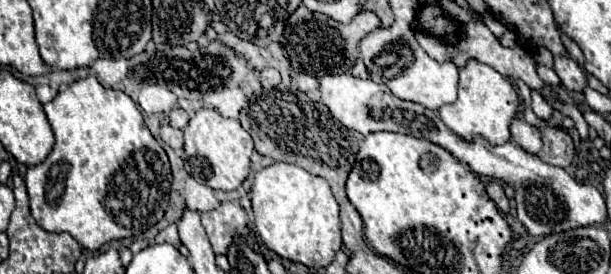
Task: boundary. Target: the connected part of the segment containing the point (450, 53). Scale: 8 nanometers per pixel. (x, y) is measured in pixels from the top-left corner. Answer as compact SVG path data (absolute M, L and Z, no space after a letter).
M482 19L463 24L462 39L457 46L448 47L448 45L439 40L439 38L433 37L426 32L421 32L421 30L418 29L414 30L414 32L420 46L425 52L440 63L450 61L457 66L465 66L465 64L473 58L473 60L479 60L479 62L483 62L483 64L493 66L497 72L501 72L501 74L507 76L507 78L521 78L531 90L541 90L541 88L545 86L545 82L541 82L539 76L537 76L537 72L535 72L535 60L533 60L521 46L517 46L517 48L505 48L505 46L491 34L491 30L483 24Z

